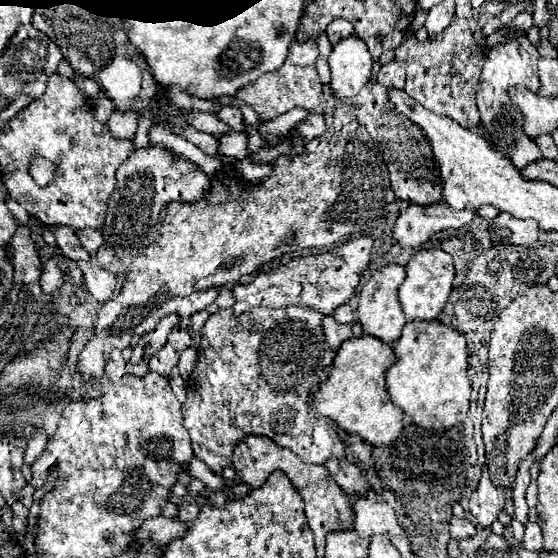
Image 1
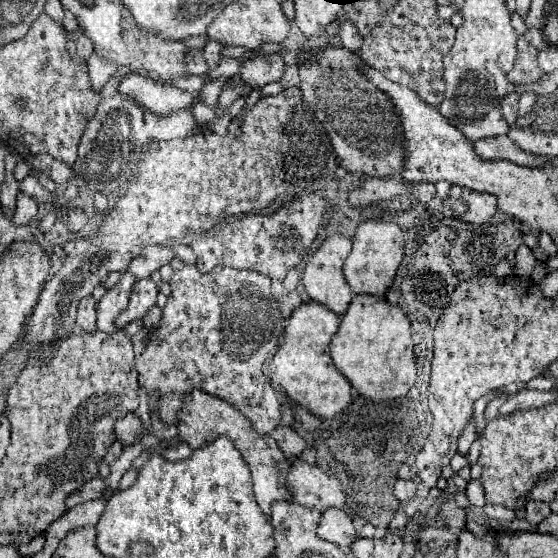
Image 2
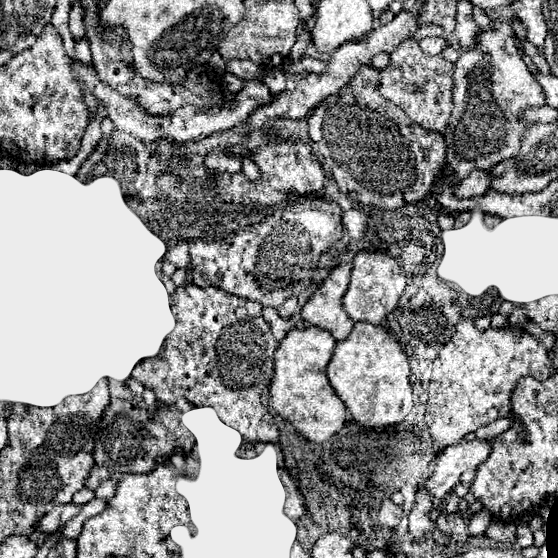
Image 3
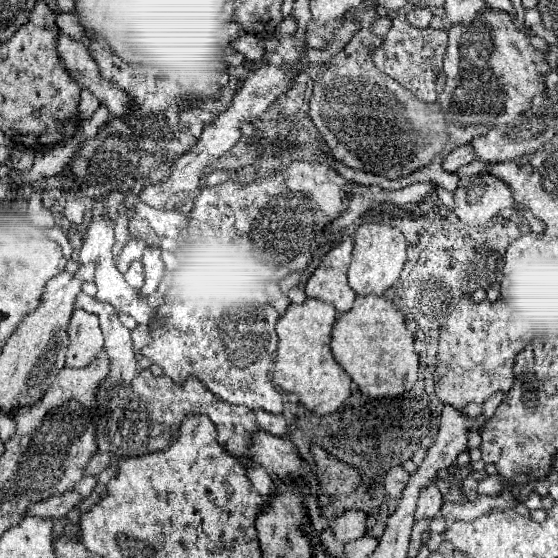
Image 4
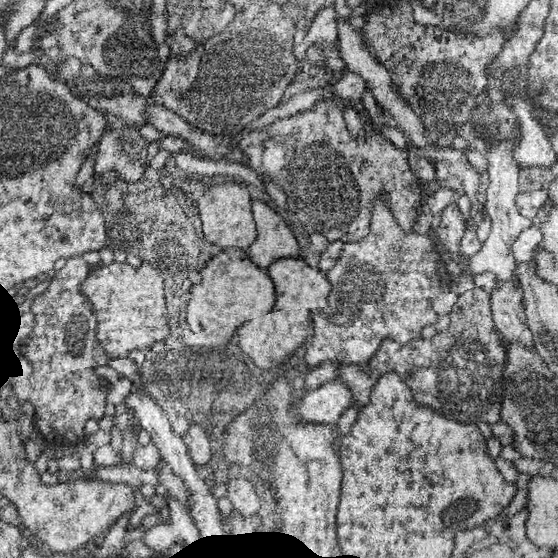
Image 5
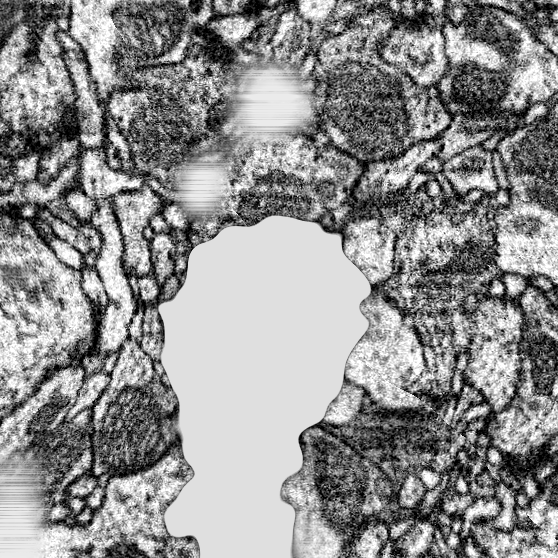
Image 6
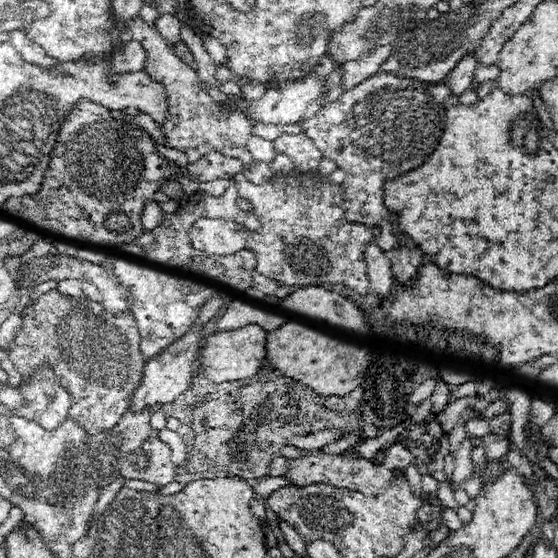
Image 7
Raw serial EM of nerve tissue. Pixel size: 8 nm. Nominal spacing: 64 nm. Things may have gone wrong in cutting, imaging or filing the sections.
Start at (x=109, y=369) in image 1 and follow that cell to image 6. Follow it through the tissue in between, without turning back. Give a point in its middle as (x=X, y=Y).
(x=90, y=393)

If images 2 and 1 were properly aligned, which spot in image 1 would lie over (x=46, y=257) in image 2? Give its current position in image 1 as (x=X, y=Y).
(x=79, y=319)

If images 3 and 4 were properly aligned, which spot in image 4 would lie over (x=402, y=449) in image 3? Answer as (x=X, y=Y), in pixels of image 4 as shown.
(x=409, y=420)

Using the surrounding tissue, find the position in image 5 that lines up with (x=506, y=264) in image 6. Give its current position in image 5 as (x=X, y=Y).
(x=96, y=240)

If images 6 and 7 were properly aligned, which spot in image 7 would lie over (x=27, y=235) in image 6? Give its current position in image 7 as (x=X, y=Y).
(x=209, y=21)

